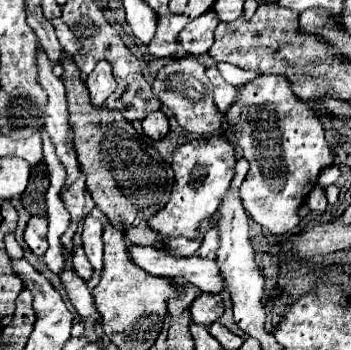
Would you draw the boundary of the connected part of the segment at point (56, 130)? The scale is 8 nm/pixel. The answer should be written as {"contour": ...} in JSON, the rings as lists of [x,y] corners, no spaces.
{"contour":[[[37,49],[37,83],[47,93],[47,105],[45,105],[45,131],[51,135],[57,155],[67,167],[67,181],[65,185],[73,183],[77,179],[77,153],[71,151],[67,137],[71,137],[69,127],[69,115],[67,115],[67,101],[65,101],[65,85],[59,77],[53,75],[53,63],[47,59],[45,51]]]}

